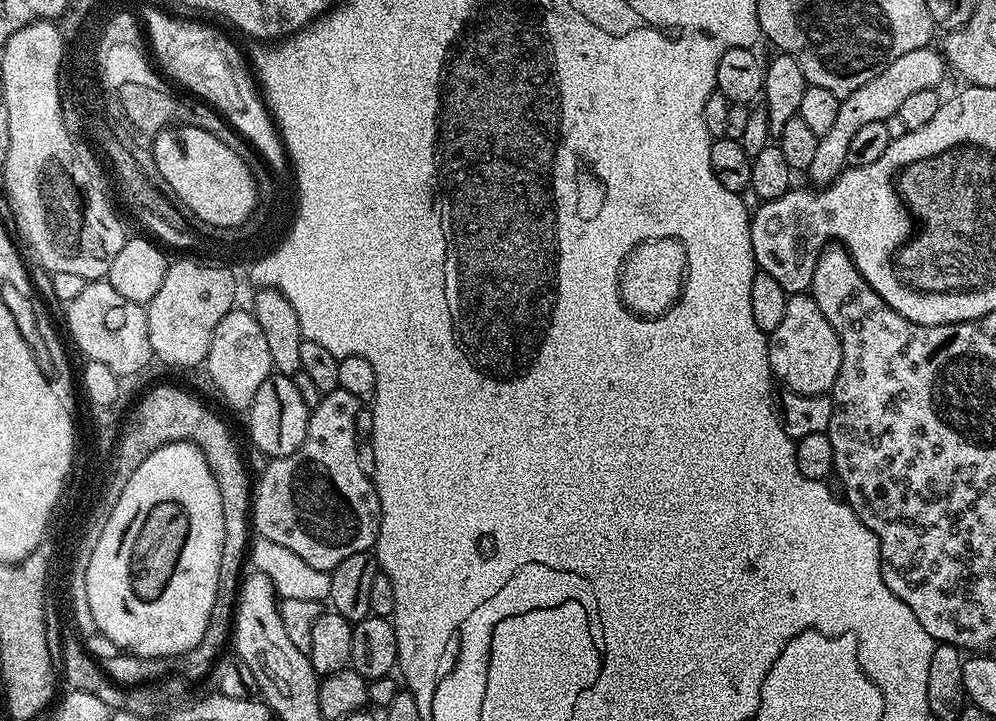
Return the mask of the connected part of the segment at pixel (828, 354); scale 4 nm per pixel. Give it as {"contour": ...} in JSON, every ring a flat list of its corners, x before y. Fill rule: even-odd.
{"contour":[[810,294,789,295,786,302,786,314,779,324,768,336,768,361,772,367,773,377,784,383,783,387,789,392,806,394,807,396,827,396,836,384,838,370,842,366,842,346,834,326,830,326,827,316,818,310,818,302]]}

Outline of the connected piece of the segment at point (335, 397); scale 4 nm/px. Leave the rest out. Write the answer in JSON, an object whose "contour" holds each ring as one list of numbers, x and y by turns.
{"contour":[[339,387,334,389,333,392,323,393,318,403,311,409,308,425,306,426,306,438,302,442,302,446,298,446,298,450,294,450,294,454,289,456,278,456,269,459,266,470,259,473,257,480,260,481,257,484,255,481,254,484,250,520,254,525,255,531,261,536,270,538,270,542,278,542,278,546,286,546,286,550,294,550,294,554,298,554,298,558,303,558,307,564,314,566,314,570,325,574,331,573,332,569,338,566,338,562,343,562,344,559,350,558,350,554,369,551,376,543,376,535,380,533,380,499,376,493,375,483,371,476,362,474,357,465,356,415,360,412,361,407,362,402,358,397]]}

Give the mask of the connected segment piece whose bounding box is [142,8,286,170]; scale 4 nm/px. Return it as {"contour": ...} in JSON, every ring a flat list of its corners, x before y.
{"contour":[[160,8,146,9,144,16,142,15,142,24,146,29,151,55,159,71,169,81,175,82,195,99,215,108,260,154,268,168,277,170,286,164,284,142,258,91,249,61,248,64,244,61,243,54,232,45,230,37,223,36,218,29,211,28,208,24,183,20]]}

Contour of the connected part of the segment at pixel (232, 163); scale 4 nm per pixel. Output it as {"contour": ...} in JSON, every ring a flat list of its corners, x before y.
{"contour":[[189,124,163,128,154,138,150,159,156,163,157,174,164,179,163,187,192,216,196,215,201,225,236,228,247,223,258,207,255,178,246,162,226,142,218,142,206,130]]}

